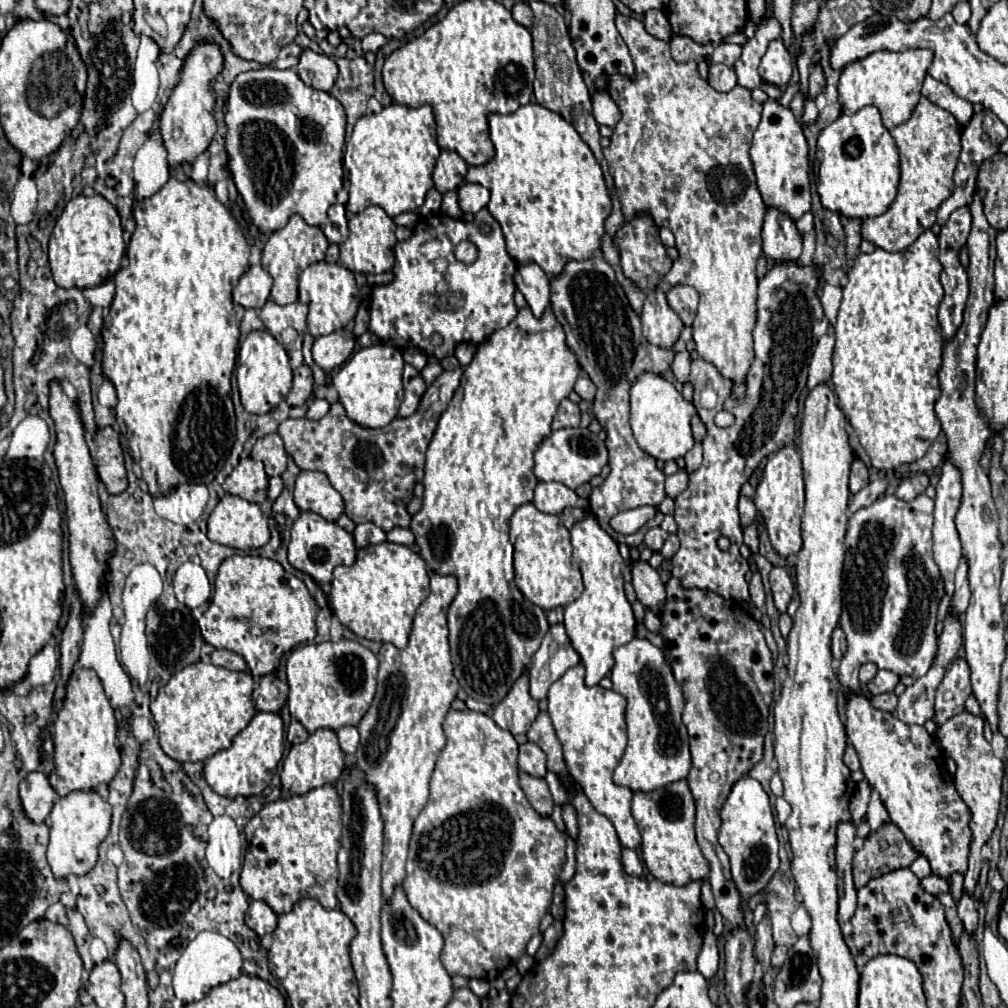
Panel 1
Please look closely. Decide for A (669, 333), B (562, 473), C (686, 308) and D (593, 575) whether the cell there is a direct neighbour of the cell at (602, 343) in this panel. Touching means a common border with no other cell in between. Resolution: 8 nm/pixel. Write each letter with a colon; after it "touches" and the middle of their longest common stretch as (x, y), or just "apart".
A: touches (647, 339)
B: touches (606, 451)
C: apart
D: touches (604, 529)

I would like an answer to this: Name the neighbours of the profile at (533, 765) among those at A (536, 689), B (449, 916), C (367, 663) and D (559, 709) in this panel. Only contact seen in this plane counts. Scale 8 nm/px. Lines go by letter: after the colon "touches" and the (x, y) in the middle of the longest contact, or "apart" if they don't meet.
A: apart
B: touches (517, 758)
C: apart
D: apart

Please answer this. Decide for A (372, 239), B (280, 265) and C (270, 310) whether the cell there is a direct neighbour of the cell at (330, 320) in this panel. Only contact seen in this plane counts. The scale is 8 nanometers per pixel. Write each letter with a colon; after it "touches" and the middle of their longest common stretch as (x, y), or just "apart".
A: touches (345, 267)
B: touches (301, 273)
C: touches (307, 312)

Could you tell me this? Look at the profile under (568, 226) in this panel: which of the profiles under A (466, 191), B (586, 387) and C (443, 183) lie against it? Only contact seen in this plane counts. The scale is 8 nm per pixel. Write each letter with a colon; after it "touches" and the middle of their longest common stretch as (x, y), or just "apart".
A: touches (489, 195)
B: apart
C: touches (466, 172)

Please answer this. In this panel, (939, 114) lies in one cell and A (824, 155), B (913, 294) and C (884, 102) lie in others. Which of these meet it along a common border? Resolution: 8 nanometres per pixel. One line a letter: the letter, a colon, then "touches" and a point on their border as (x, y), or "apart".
A: touches (898, 180)
B: touches (906, 246)
C: touches (909, 117)

